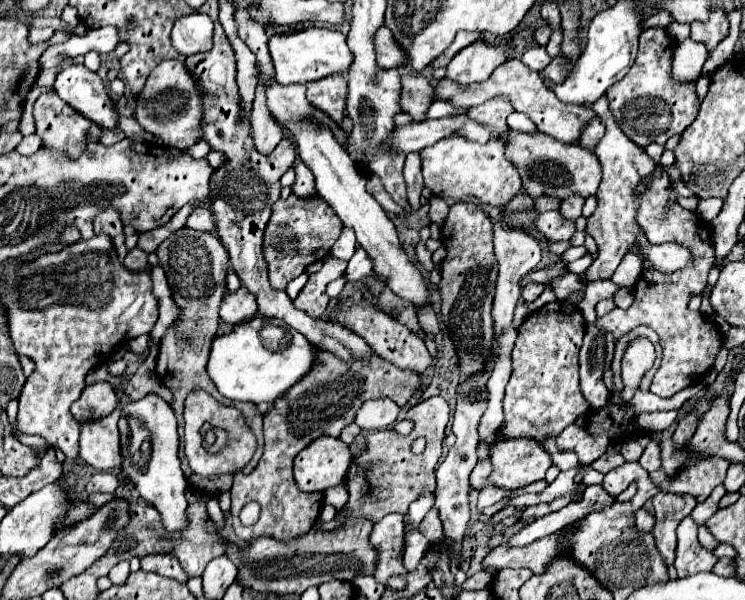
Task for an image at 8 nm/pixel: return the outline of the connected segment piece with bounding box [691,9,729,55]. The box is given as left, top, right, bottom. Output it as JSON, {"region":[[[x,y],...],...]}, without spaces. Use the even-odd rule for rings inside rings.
{"region":[[[713,9],[707,23],[691,25],[691,39],[703,43],[711,55],[713,49],[727,37],[727,31],[729,31],[729,21],[725,17],[725,11]]]}

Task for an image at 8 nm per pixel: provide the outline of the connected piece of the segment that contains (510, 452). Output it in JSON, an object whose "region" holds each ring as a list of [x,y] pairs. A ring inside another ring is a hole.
{"region":[[[499,441],[491,449],[491,481],[499,487],[513,489],[543,479],[551,467],[551,455],[535,441]]]}

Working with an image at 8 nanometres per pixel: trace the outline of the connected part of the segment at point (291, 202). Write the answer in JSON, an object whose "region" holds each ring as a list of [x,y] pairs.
{"region":[[[291,193],[287,199],[279,199],[273,205],[271,221],[263,235],[263,255],[269,267],[269,283],[273,289],[285,289],[291,279],[301,275],[311,263],[329,255],[337,237],[341,235],[343,223],[333,209],[321,199],[303,199]]]}

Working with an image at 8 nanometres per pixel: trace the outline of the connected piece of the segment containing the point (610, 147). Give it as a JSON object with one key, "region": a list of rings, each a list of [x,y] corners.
{"region":[[[601,97],[599,101],[595,101],[591,105],[591,109],[595,113],[599,113],[603,125],[607,127],[605,137],[601,139],[601,143],[597,145],[597,159],[603,167],[603,179],[597,191],[597,209],[595,213],[587,219],[587,233],[595,239],[595,243],[599,245],[599,253],[595,257],[595,261],[591,263],[591,267],[585,271],[587,281],[597,281],[597,279],[611,279],[615,269],[619,267],[623,255],[633,249],[637,245],[637,237],[645,235],[645,229],[637,223],[637,209],[641,205],[641,197],[639,197],[639,187],[649,181],[649,177],[655,173],[655,161],[645,153],[643,147],[635,145],[615,123],[613,113],[609,111],[609,101],[607,97]]]}

